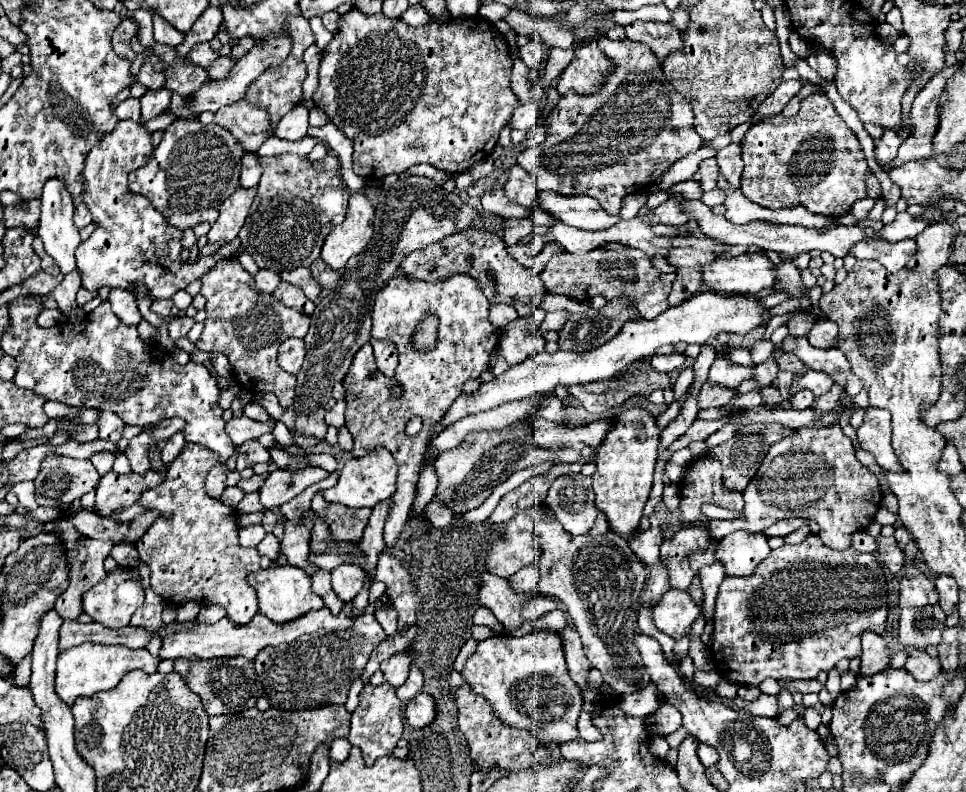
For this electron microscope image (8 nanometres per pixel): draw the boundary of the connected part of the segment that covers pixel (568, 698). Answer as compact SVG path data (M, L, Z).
M538 630L524 634L520 638L496 634L488 640L482 640L478 644L478 650L468 658L462 676L468 680L472 690L480 696L484 696L492 706L494 712L504 724L526 730L532 728L534 734L542 740L554 740L556 744L570 742L578 738L578 714L580 714L580 688L576 682L568 676L568 668L564 662L564 650L562 640L556 632L550 630Z

